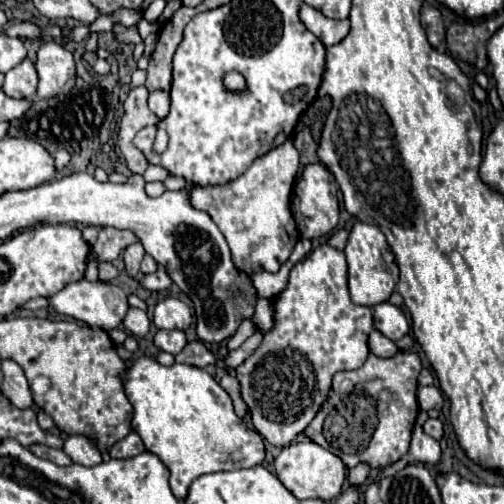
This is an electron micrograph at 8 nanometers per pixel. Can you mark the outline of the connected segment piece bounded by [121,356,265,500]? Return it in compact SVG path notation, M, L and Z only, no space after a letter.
M141 356L123 372L121 380L125 394L133 404L133 430L143 438L143 444L171 470L171 490L183 500L189 484L207 472L251 468L263 462L263 438L243 426L233 410L229 394L203 368L189 364L161 366L155 358Z

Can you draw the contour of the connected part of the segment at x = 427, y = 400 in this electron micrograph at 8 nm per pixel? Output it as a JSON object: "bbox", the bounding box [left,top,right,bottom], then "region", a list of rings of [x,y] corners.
{"bbox":[417,386,443,410],"region":[[[419,386],[417,388],[417,402],[421,406],[421,410],[441,410],[443,406],[443,396],[439,392],[439,388],[435,386]]]}

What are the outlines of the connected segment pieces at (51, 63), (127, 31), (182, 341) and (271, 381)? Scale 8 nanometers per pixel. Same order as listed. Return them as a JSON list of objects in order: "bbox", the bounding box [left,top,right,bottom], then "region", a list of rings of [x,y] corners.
[{"bbox":[37,42,75,98],"region":[[[45,42],[37,50],[37,74],[39,74],[39,98],[51,98],[69,92],[75,86],[75,60],[73,54],[57,42]]]},{"bbox":[113,22,141,44],"region":[[[115,22],[113,24],[113,34],[115,34],[115,40],[123,42],[123,44],[139,44],[141,42],[135,26],[123,26],[123,24]]]},{"bbox":[153,330,187,354],"region":[[[159,330],[155,334],[153,342],[159,350],[165,350],[169,354],[177,354],[185,348],[187,338],[185,338],[185,332],[181,332],[181,330]]]},{"bbox":[237,244,373,446],"region":[[[321,244],[291,268],[289,286],[273,300],[273,304],[275,328],[267,332],[263,344],[241,366],[237,366],[237,380],[241,382],[241,394],[249,406],[255,430],[273,446],[287,446],[305,430],[327,400],[333,374],[339,370],[361,368],[367,360],[367,338],[373,332],[373,316],[371,308],[353,304],[347,288],[345,252],[329,244]]]}]

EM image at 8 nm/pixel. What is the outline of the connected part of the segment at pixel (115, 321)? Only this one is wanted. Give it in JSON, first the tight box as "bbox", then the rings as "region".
{"bbox":[49,280,129,330],"region":[[[79,280],[79,282],[73,282],[73,284],[67,284],[63,290],[59,290],[57,294],[49,296],[49,306],[55,308],[59,314],[65,314],[65,316],[71,316],[79,322],[85,322],[93,328],[103,328],[103,330],[111,330],[111,328],[117,328],[129,308],[127,304],[127,296],[125,292],[119,288],[119,286],[113,286],[113,284],[107,284],[107,282],[89,282],[89,280]]]}

